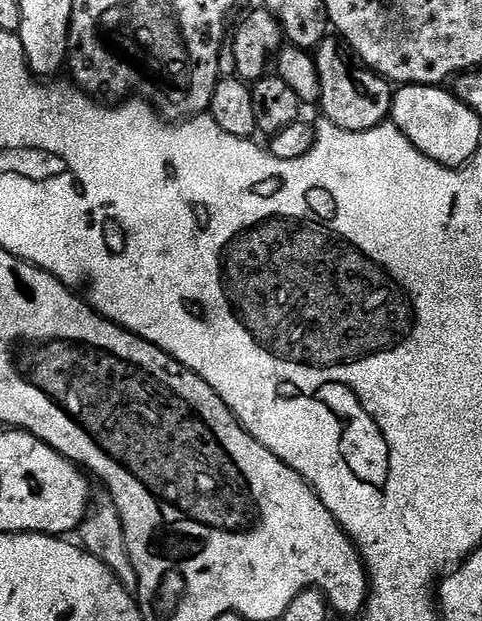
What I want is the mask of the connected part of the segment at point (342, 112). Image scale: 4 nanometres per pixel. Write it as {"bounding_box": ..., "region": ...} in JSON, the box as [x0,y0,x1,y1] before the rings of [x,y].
{"bounding_box":[315,35,393,133],"region":[[[327,35],[315,50],[315,60],[321,84],[321,100],[324,120],[335,123],[343,131],[362,133],[386,124],[393,111],[393,94],[390,82],[368,69],[357,57],[357,52],[340,36]]]}

